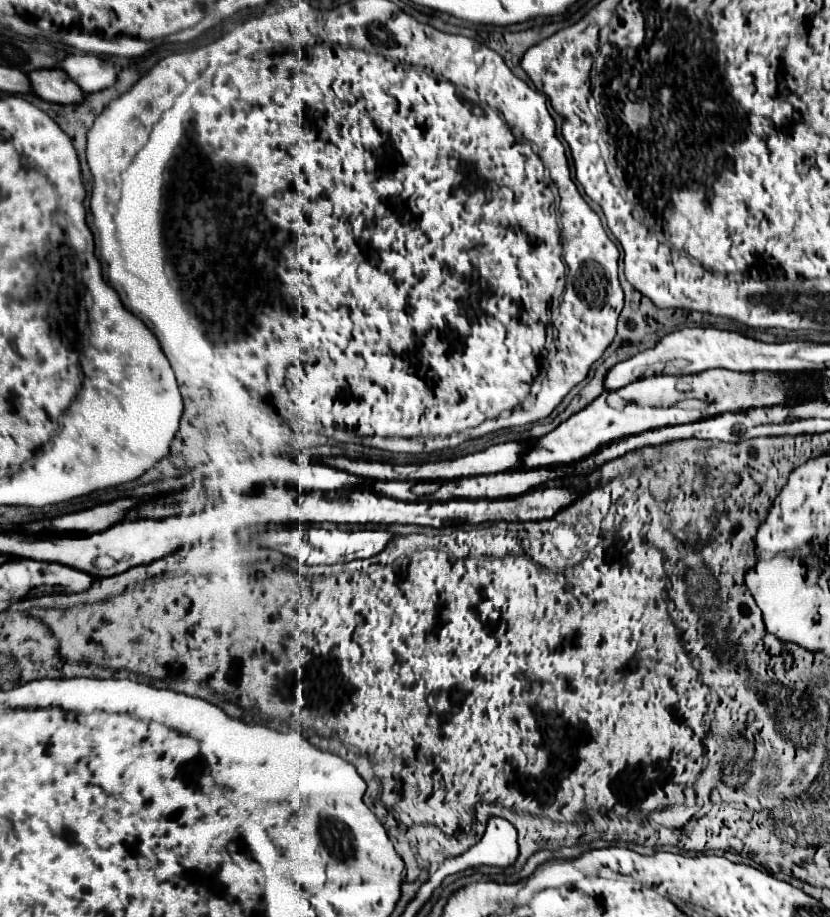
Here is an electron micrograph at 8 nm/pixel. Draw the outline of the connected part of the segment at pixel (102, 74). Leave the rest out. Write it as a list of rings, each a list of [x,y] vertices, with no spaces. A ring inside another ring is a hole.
[[[69,55],[59,63],[59,67],[65,69],[65,73],[69,73],[69,77],[87,93],[103,91],[117,81],[115,65],[95,55]]]

